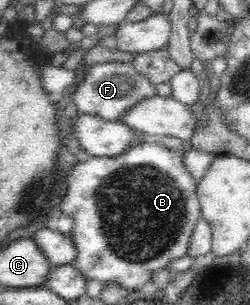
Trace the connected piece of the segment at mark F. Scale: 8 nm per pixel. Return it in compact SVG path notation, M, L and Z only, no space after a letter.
M109 62L89 65L83 71L83 80L78 80L72 94L72 103L79 114L97 116L104 121L116 121L133 107L137 101L155 95L155 85L147 76L143 76L131 68L131 63Z

